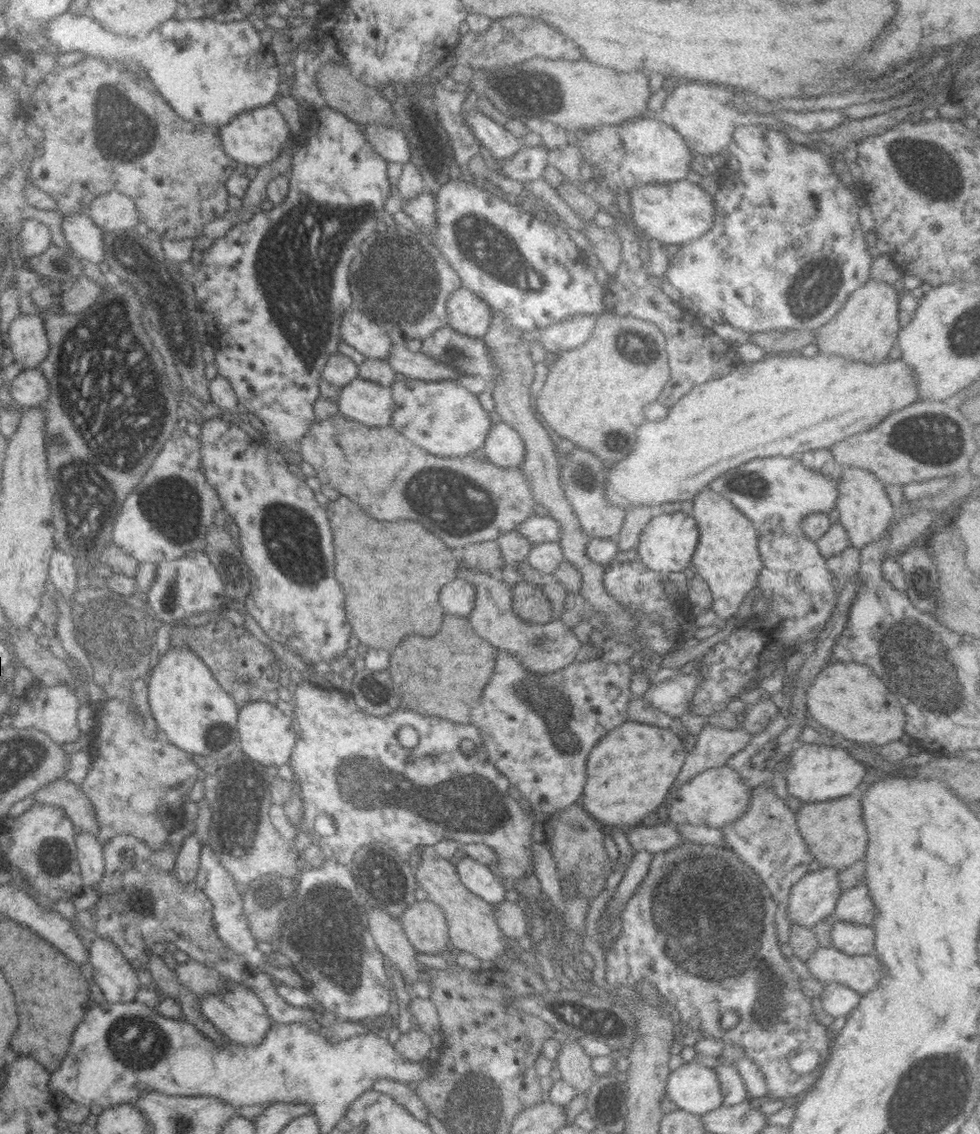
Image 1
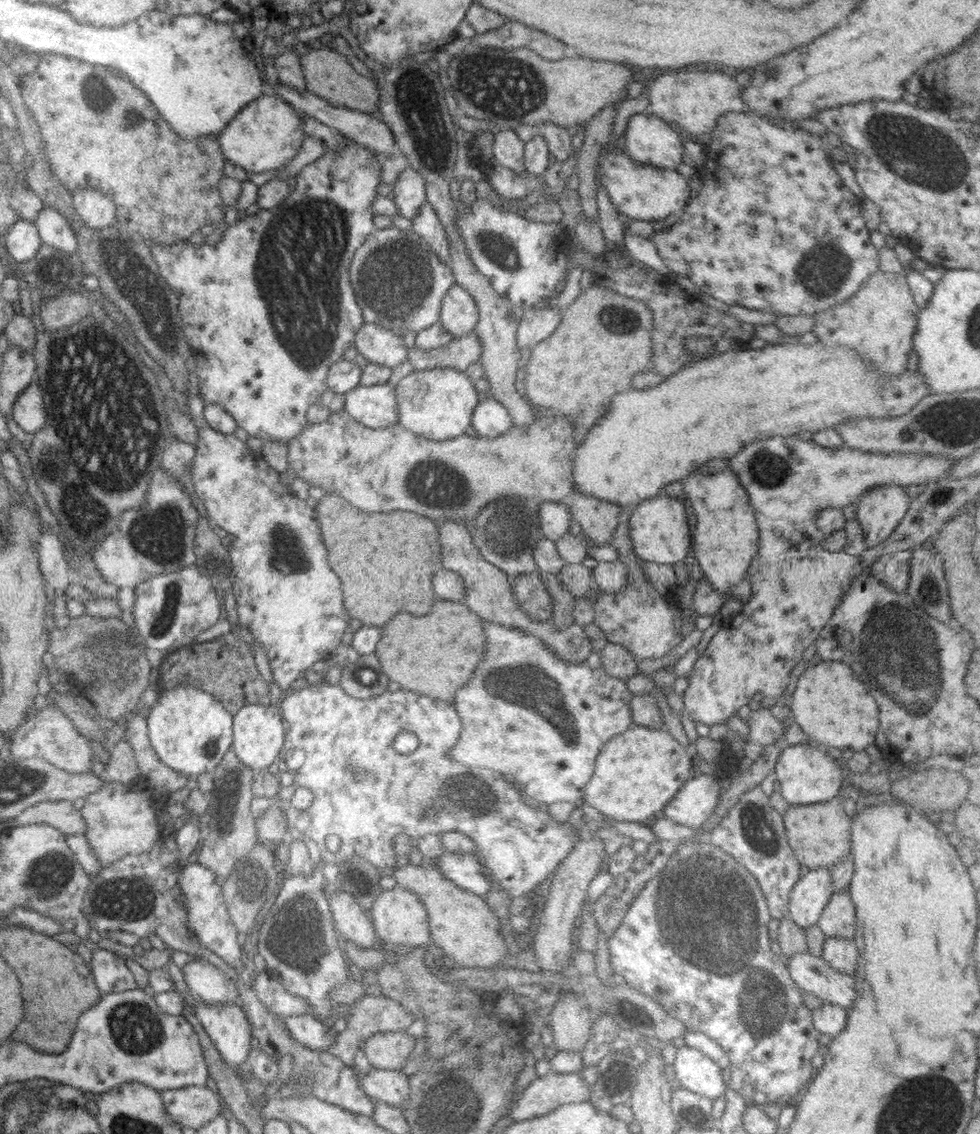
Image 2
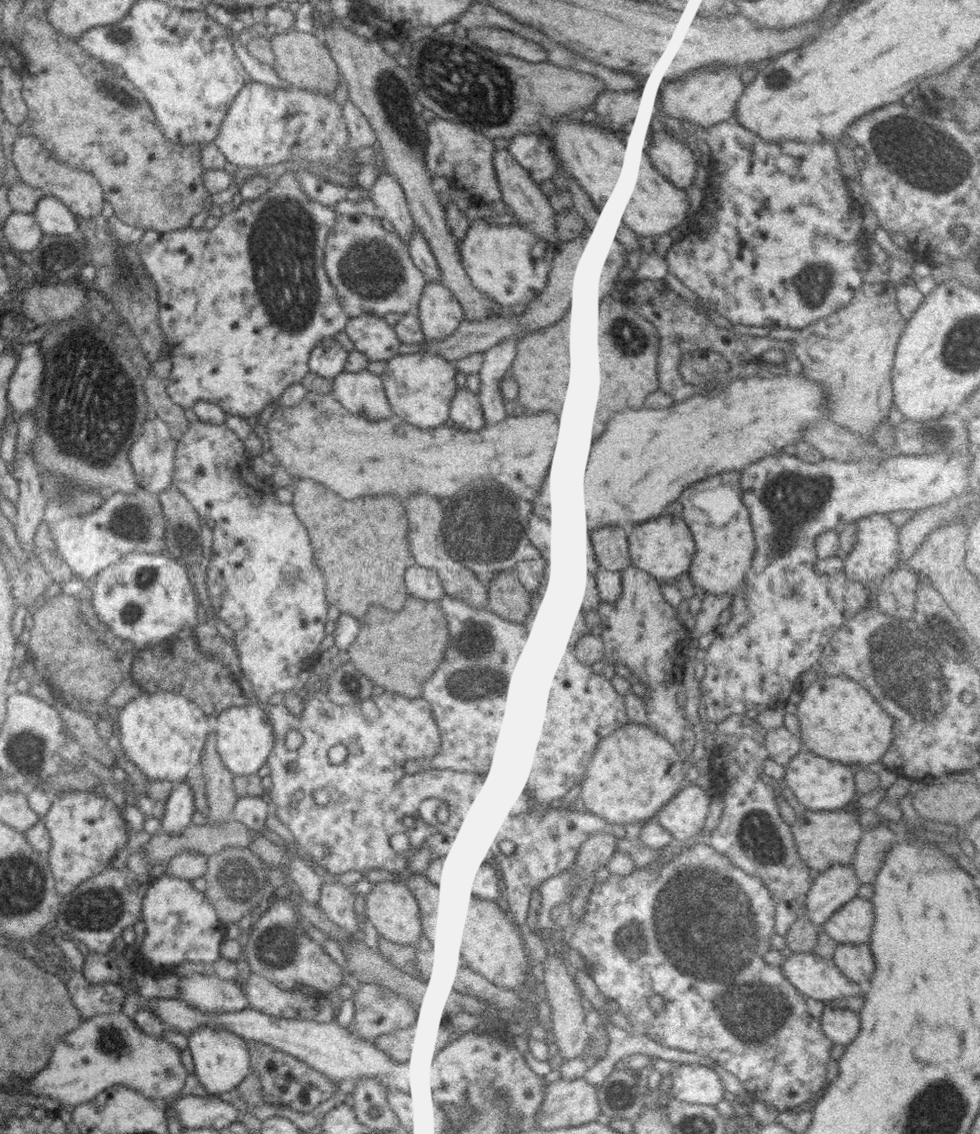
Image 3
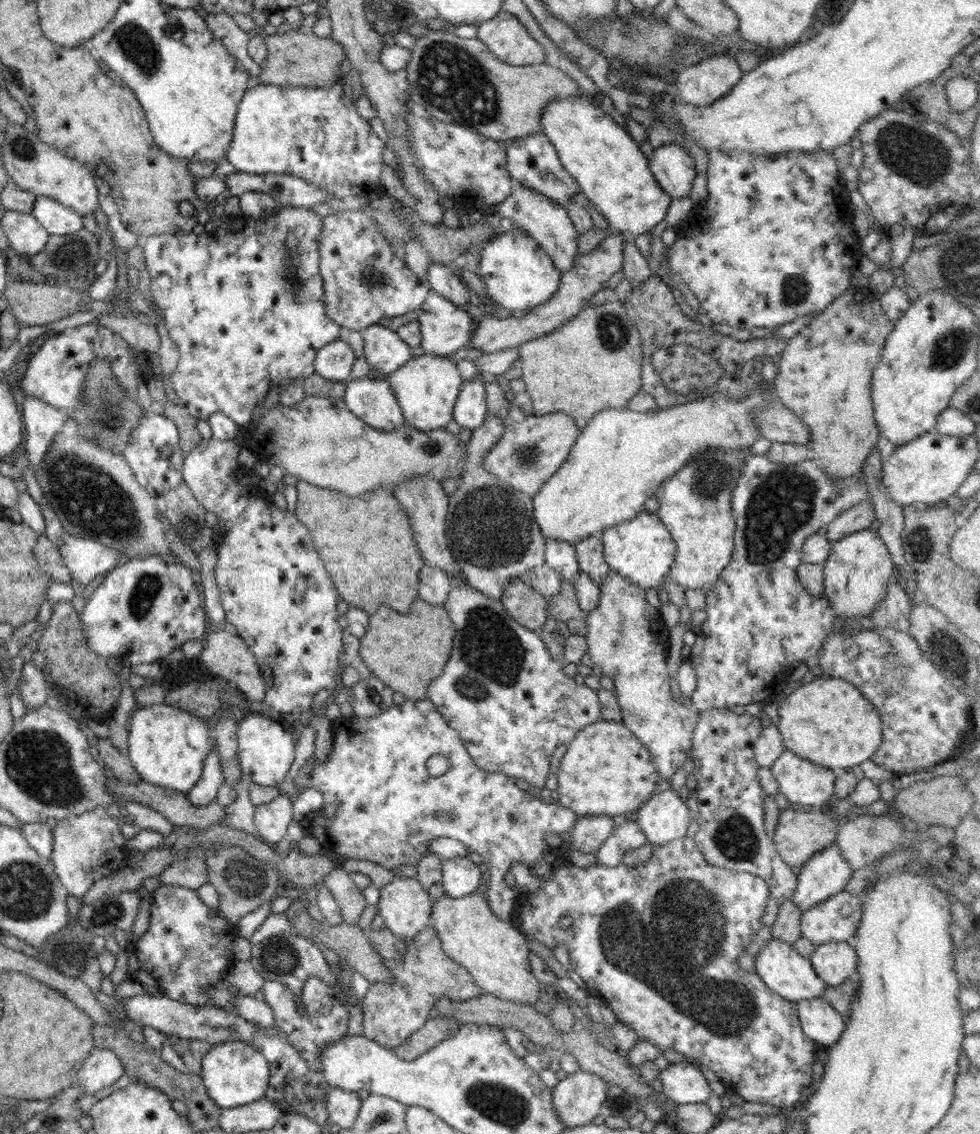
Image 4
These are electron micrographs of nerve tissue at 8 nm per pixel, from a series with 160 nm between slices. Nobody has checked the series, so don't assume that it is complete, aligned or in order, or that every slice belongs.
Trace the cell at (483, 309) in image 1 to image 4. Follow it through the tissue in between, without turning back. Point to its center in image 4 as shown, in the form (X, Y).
(445, 328)

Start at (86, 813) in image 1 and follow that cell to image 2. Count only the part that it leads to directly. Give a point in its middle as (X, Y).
(63, 815)

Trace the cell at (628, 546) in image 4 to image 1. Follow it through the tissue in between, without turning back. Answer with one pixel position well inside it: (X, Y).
(668, 543)

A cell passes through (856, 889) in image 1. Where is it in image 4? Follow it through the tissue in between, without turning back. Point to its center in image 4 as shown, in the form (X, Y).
(835, 921)

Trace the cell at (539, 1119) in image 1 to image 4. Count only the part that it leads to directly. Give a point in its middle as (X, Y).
(579, 1098)

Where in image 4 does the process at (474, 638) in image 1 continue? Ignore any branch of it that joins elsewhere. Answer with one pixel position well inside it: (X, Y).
(407, 653)

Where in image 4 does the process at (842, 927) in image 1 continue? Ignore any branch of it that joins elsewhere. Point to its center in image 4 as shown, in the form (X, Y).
(835, 963)

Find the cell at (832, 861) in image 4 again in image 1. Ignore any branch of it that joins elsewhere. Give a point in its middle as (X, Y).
(813, 898)

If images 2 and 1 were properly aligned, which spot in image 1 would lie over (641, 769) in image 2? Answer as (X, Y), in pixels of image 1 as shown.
(628, 765)

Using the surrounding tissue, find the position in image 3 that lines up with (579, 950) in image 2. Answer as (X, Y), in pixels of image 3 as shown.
(580, 962)

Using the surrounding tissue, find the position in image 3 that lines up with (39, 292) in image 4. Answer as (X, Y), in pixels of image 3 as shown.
(30, 290)

